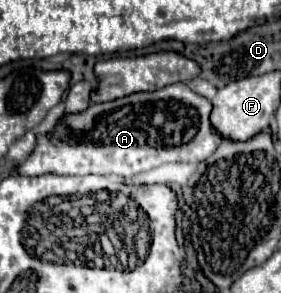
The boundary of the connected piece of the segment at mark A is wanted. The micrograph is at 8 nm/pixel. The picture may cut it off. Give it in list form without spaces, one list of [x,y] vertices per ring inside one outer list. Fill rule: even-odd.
[[[187,83],[167,85],[163,89],[151,93],[133,93],[121,99],[113,99],[107,103],[93,103],[81,113],[63,113],[55,125],[55,129],[47,135],[37,137],[35,149],[27,155],[23,163],[17,165],[19,175],[107,175],[119,173],[131,177],[141,171],[149,171],[163,163],[197,163],[211,157],[223,137],[213,129],[209,121],[213,105],[209,99],[195,93]]]

